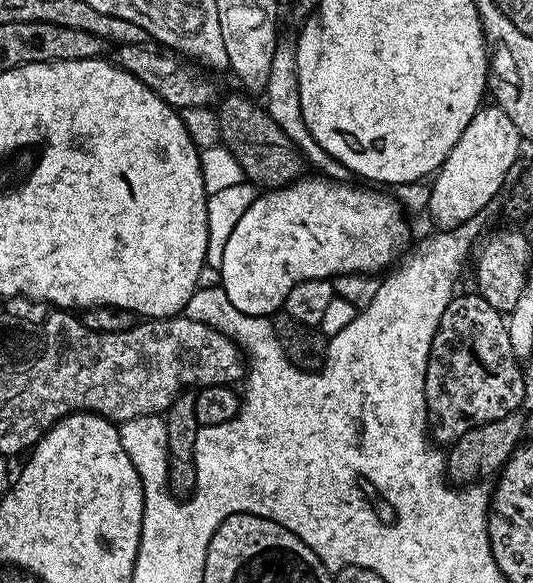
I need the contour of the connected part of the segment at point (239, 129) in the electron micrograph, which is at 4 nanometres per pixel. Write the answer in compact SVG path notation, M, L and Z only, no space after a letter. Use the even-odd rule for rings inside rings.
M232 93L229 97L221 96L215 106L220 144L228 148L234 159L238 159L238 167L242 167L245 178L261 190L280 189L284 185L291 185L301 176L300 168L306 165L305 158L296 144L288 138L286 131L282 131L282 127L278 127L274 119L270 119L263 104L256 102L255 105L251 96L240 93Z

